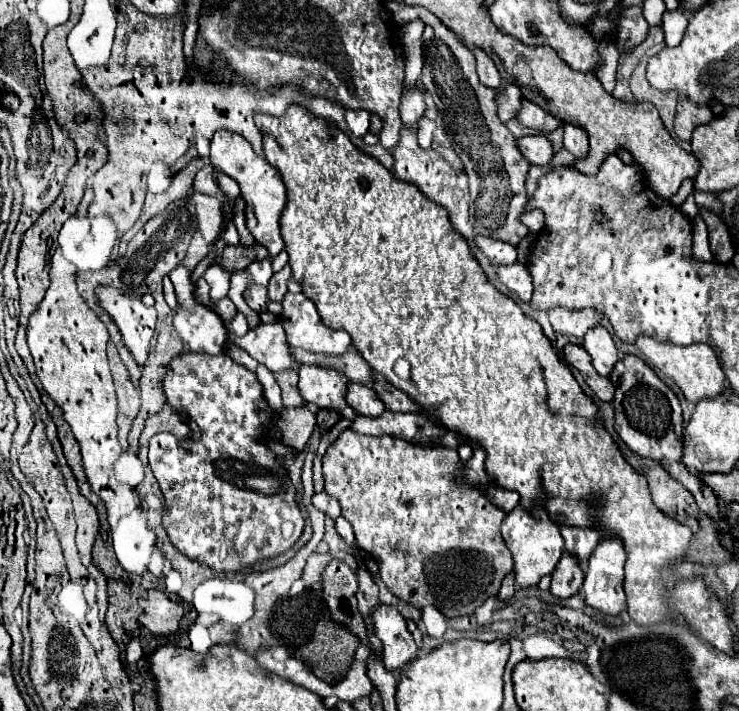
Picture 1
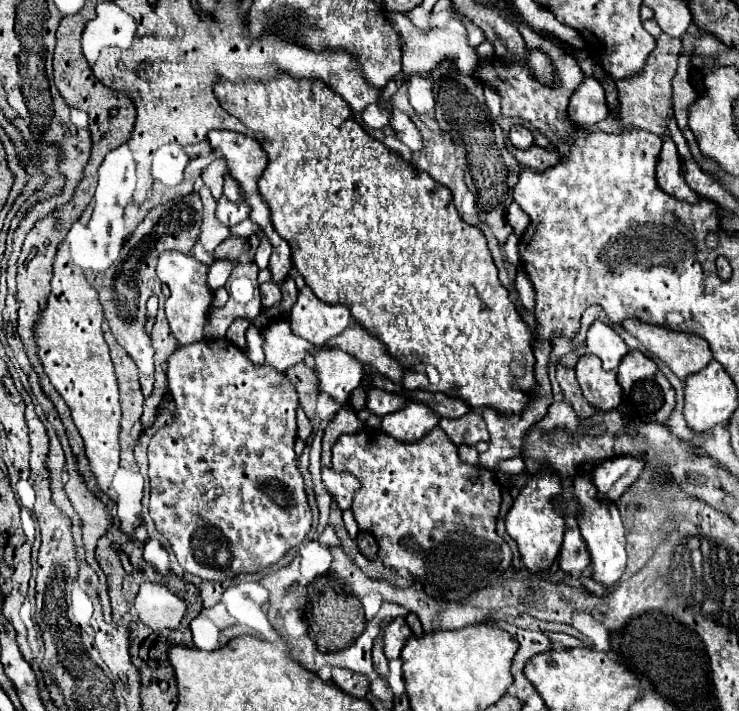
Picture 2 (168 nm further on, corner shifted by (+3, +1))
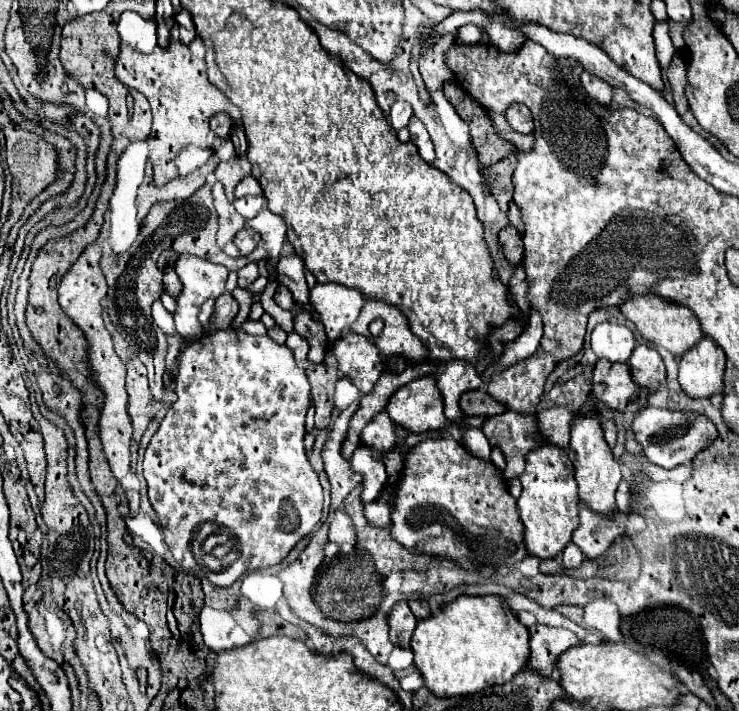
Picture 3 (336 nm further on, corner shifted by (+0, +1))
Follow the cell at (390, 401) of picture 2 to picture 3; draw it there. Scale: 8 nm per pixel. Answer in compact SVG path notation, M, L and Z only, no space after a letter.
M423 376L401 386L387 404L389 416L413 434L447 426L443 414L443 396L433 376Z

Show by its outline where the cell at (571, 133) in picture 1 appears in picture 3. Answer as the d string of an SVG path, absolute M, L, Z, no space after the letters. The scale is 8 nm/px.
M591 72L581 74L581 84L589 92L591 98L599 100L599 104L603 104L603 106L611 104L611 90L613 90L611 84L607 84L605 80L599 80L597 76L591 76Z

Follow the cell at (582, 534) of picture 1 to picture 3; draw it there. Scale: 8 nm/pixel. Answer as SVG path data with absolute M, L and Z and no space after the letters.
M647 406L643 412L639 412L631 422L631 428L645 450L645 458L663 468L675 468L679 464L691 462L703 448L707 448L719 436L715 424L705 414L653 406Z

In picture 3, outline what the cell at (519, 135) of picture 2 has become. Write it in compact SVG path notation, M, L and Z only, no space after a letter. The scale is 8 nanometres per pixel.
M511 104L505 114L509 126L521 134L533 134L533 118L531 112L523 104Z

